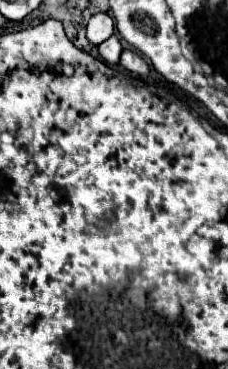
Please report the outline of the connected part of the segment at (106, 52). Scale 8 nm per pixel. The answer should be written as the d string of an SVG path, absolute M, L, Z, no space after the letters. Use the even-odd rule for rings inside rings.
M111 36L111 38L105 40L103 44L99 44L97 48L99 48L99 54L101 54L101 58L103 58L105 62L109 62L111 66L119 64L119 56L121 56L123 46L121 46L121 42L119 42L117 36Z

